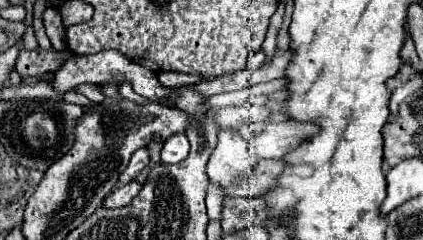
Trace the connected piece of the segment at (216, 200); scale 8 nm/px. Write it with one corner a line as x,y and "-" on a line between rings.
210,179
206,194
207,214
210,220
220,220
220,208
222,208
223,191
217,186
215,182

